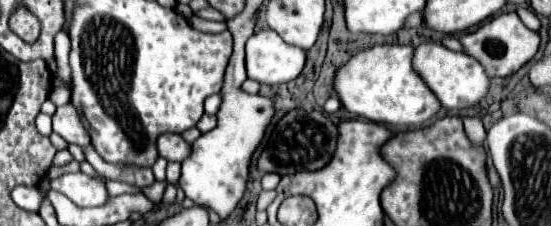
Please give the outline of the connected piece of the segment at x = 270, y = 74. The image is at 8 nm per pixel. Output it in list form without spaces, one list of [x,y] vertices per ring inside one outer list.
[[[273,30],[255,32],[245,46],[247,76],[261,84],[295,80],[305,66],[305,50],[283,42]]]

